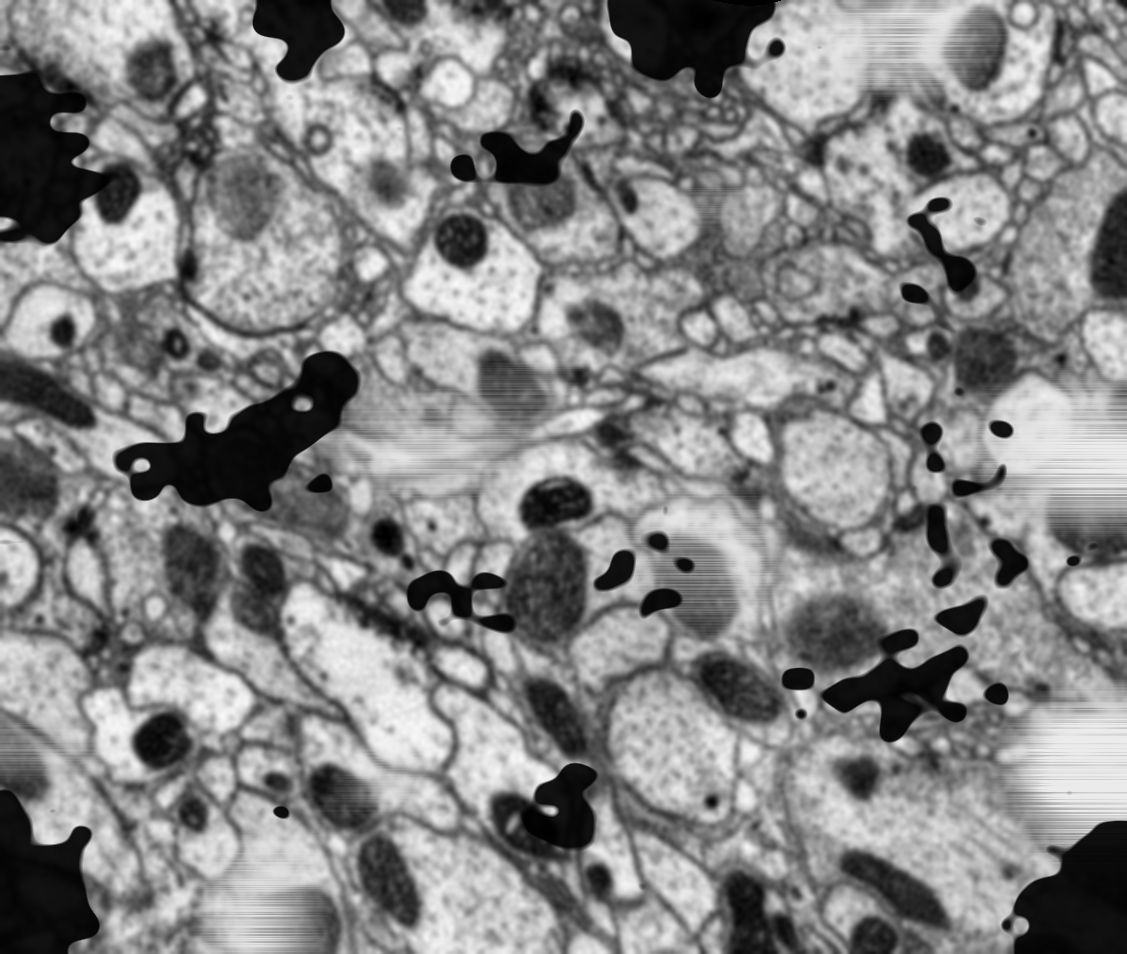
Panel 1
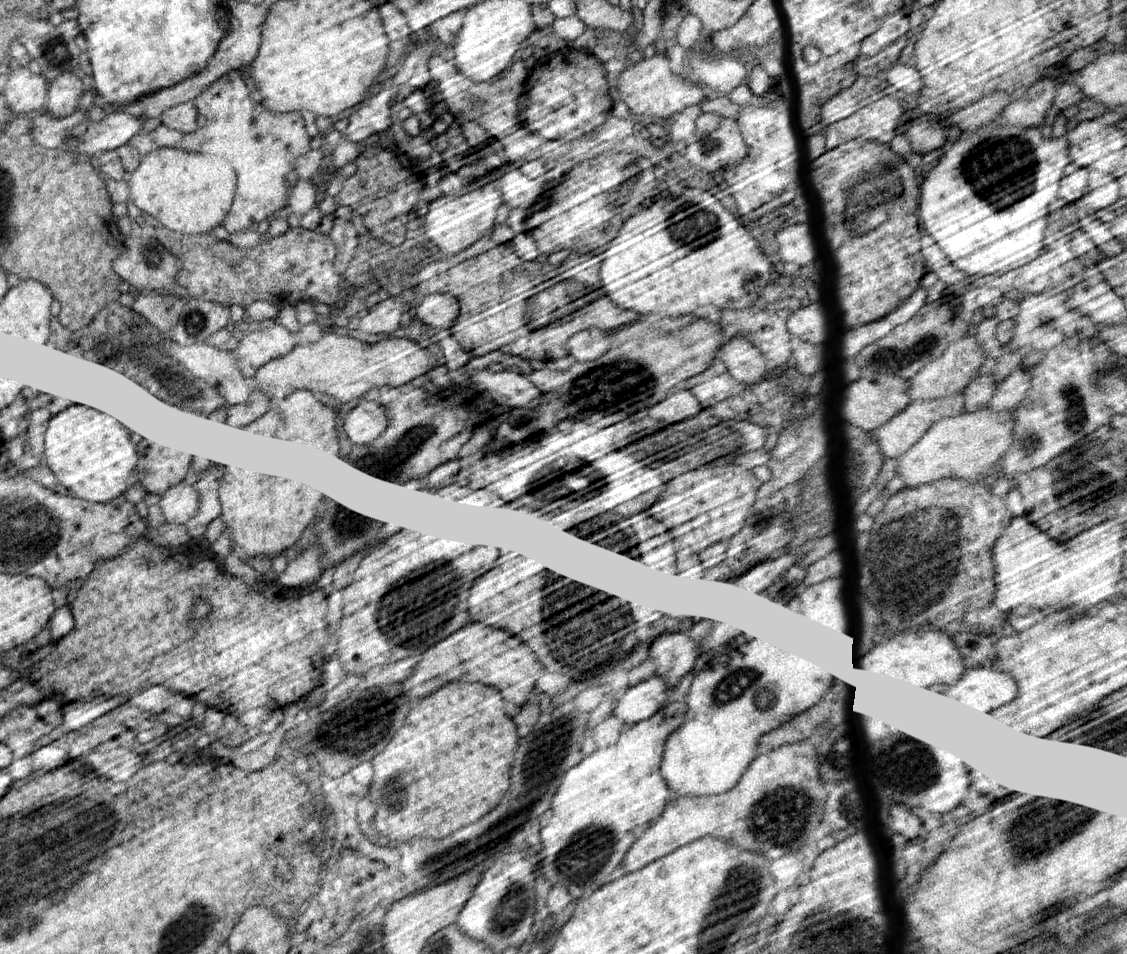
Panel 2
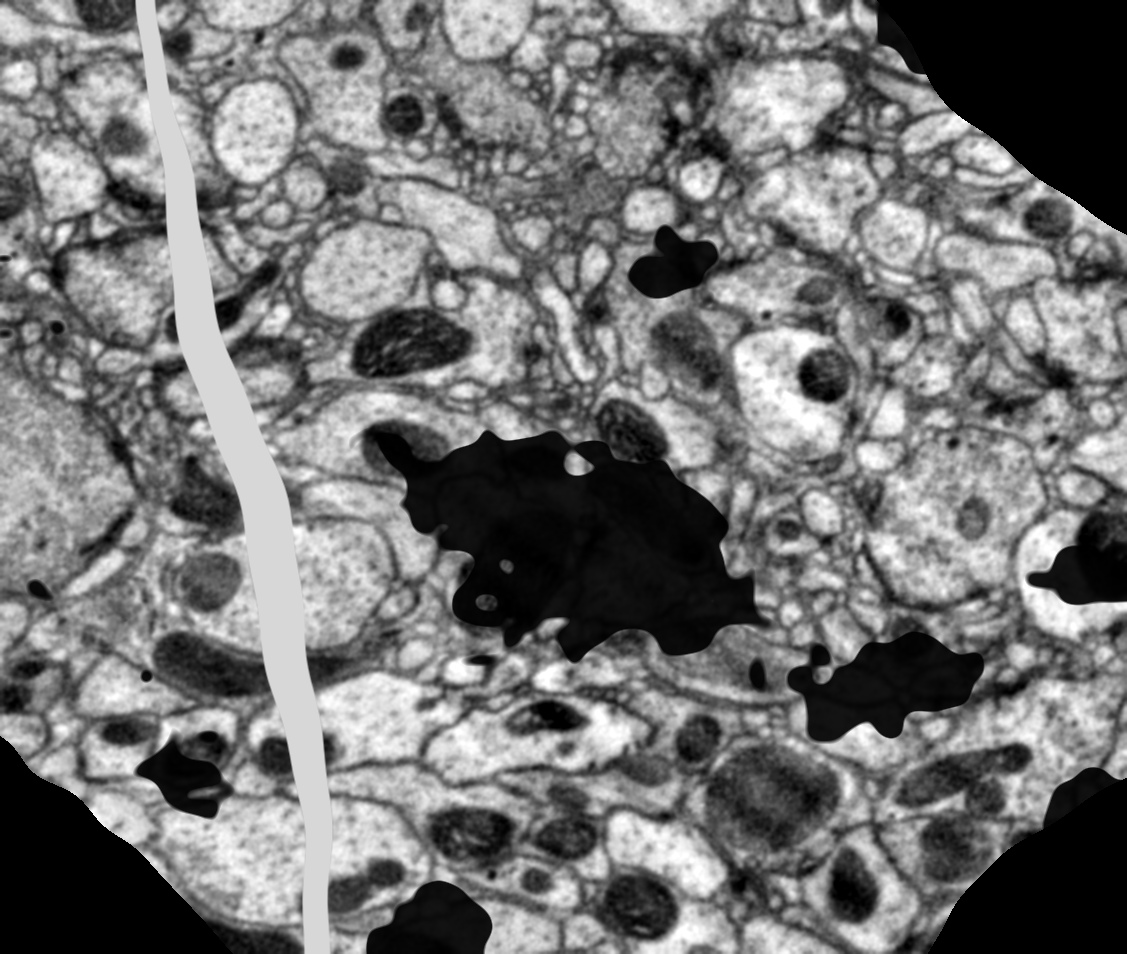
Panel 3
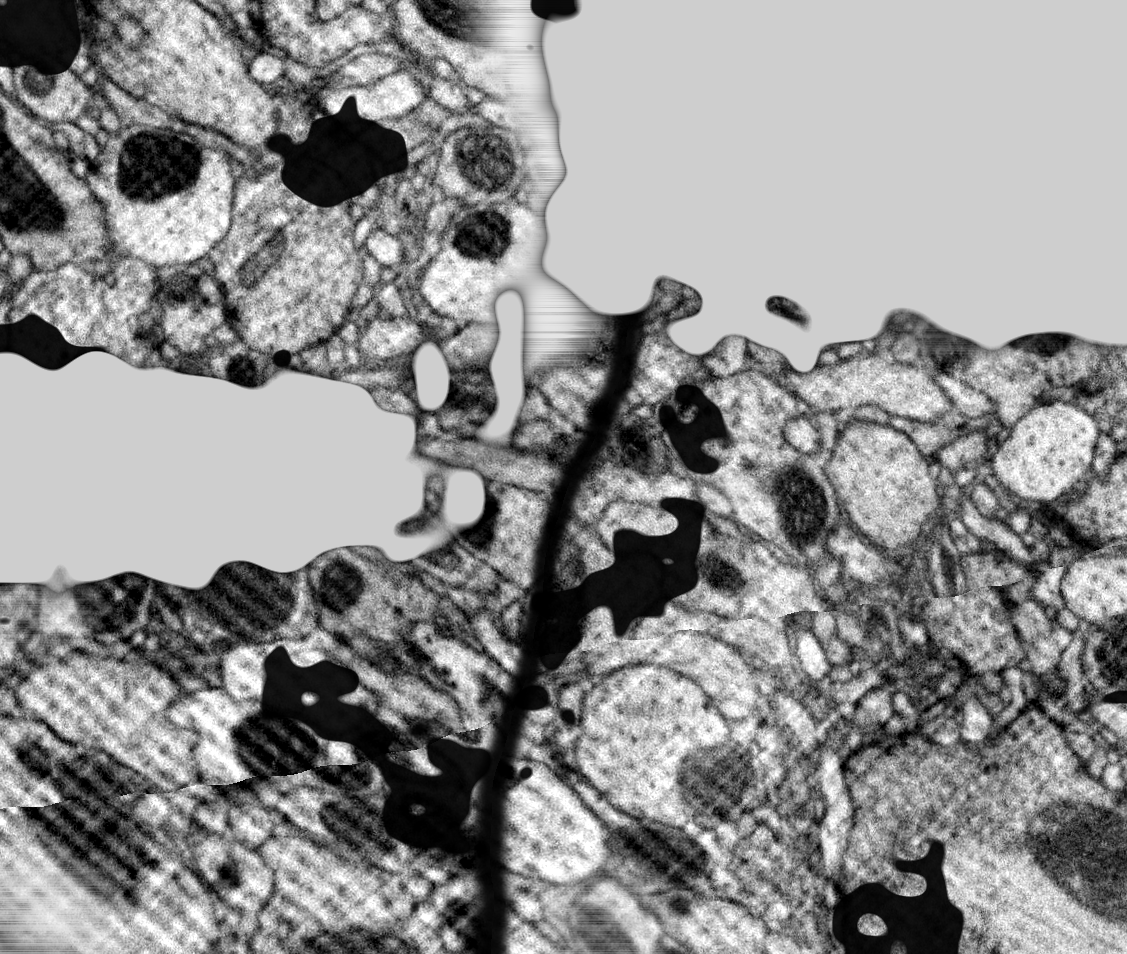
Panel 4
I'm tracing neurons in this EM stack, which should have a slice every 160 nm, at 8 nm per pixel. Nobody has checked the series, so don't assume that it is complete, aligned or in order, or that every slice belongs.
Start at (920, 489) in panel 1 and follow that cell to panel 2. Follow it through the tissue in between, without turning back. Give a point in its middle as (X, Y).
(181, 503)

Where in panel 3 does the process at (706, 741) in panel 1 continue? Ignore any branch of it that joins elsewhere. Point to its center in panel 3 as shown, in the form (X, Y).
(312, 584)

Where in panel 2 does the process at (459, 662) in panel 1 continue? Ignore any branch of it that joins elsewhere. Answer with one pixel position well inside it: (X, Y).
(646, 698)

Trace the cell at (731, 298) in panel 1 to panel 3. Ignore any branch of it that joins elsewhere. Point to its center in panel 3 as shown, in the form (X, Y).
(533, 233)

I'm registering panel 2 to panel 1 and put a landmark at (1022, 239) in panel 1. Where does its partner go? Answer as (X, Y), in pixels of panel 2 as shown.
(116, 216)

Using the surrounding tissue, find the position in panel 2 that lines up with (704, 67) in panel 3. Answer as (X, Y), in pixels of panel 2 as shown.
(386, 94)

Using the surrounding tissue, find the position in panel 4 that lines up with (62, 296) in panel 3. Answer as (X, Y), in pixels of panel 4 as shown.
(1013, 676)

